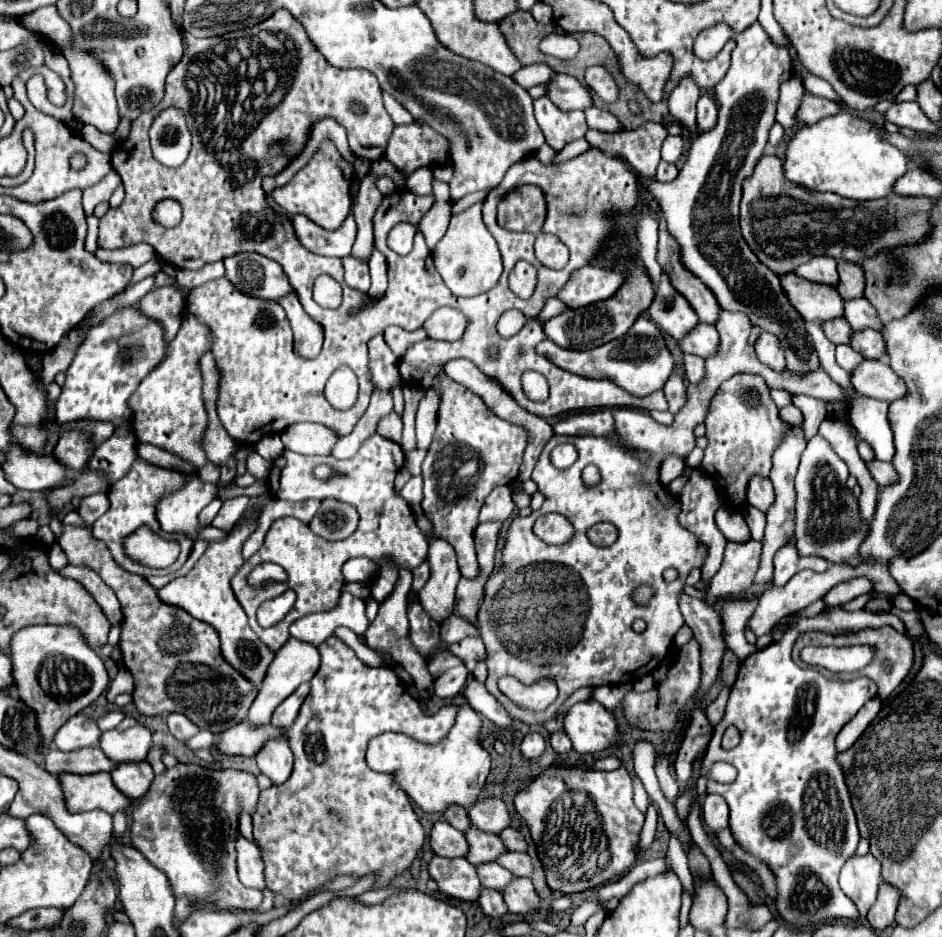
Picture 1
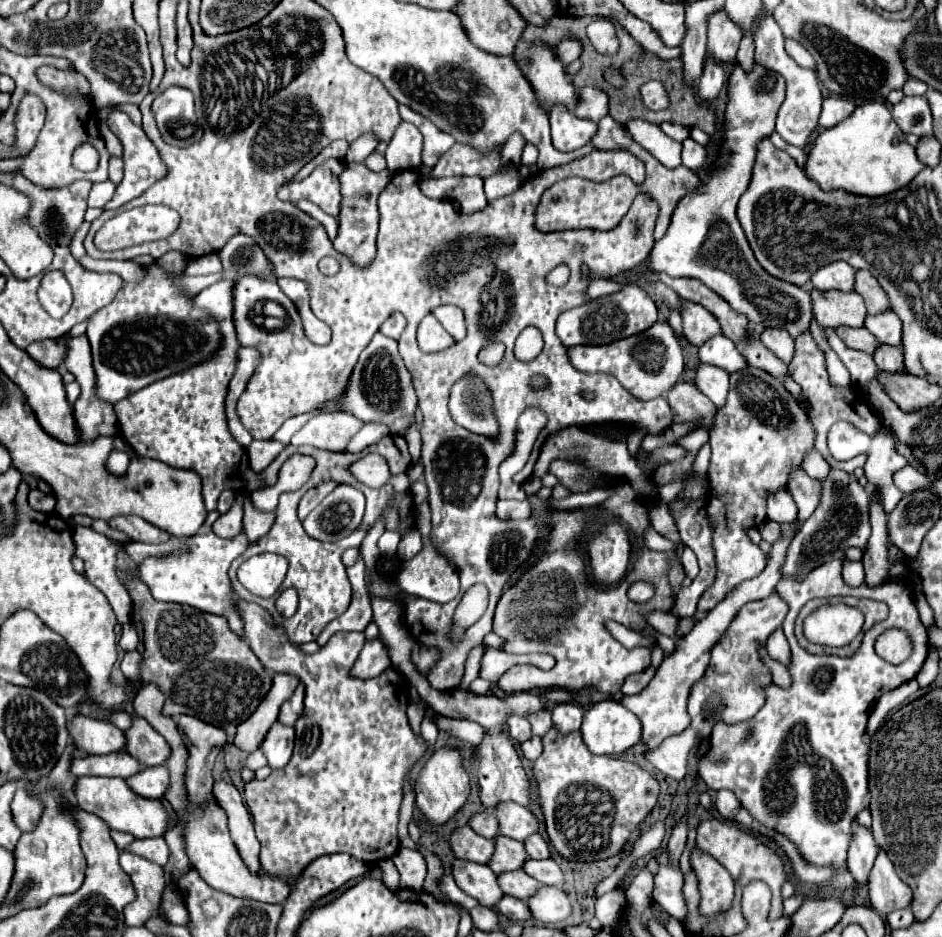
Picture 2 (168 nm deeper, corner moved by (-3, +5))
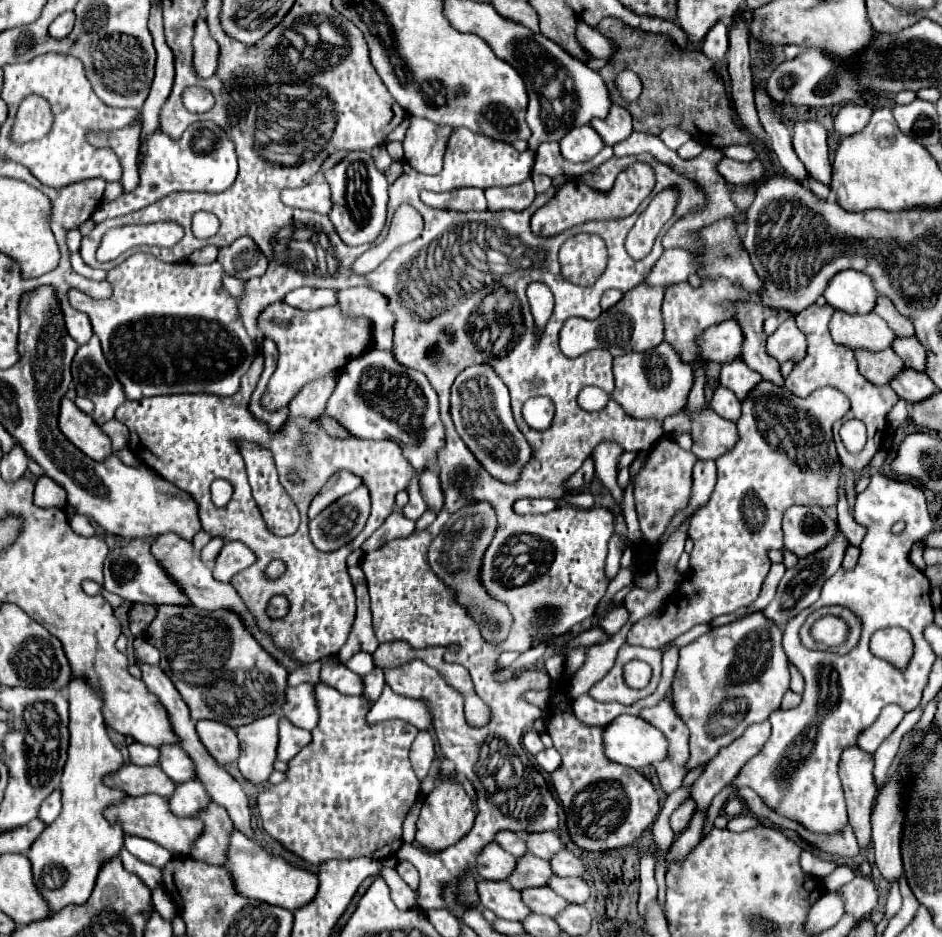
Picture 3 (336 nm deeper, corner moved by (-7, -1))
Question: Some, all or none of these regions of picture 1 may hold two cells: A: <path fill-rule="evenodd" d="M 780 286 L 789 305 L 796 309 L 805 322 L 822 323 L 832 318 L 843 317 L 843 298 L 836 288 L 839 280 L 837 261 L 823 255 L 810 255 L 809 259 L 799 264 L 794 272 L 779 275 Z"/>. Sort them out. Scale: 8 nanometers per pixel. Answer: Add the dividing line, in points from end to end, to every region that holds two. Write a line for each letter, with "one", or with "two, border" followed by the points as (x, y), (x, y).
A: two, border (794, 271), (808, 280), (835, 285)

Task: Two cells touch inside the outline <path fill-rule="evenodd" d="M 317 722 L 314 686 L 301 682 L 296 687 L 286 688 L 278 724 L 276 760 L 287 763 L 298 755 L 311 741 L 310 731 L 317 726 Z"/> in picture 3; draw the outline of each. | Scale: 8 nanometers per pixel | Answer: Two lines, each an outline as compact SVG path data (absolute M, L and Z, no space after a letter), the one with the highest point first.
M301 682L296 687L286 688L281 717L288 719L295 727L313 730L318 722L314 686L308 682Z
M282 717L278 724L278 736L276 760L285 763L298 755L312 739L310 731L295 727L295 724L291 724L288 719Z

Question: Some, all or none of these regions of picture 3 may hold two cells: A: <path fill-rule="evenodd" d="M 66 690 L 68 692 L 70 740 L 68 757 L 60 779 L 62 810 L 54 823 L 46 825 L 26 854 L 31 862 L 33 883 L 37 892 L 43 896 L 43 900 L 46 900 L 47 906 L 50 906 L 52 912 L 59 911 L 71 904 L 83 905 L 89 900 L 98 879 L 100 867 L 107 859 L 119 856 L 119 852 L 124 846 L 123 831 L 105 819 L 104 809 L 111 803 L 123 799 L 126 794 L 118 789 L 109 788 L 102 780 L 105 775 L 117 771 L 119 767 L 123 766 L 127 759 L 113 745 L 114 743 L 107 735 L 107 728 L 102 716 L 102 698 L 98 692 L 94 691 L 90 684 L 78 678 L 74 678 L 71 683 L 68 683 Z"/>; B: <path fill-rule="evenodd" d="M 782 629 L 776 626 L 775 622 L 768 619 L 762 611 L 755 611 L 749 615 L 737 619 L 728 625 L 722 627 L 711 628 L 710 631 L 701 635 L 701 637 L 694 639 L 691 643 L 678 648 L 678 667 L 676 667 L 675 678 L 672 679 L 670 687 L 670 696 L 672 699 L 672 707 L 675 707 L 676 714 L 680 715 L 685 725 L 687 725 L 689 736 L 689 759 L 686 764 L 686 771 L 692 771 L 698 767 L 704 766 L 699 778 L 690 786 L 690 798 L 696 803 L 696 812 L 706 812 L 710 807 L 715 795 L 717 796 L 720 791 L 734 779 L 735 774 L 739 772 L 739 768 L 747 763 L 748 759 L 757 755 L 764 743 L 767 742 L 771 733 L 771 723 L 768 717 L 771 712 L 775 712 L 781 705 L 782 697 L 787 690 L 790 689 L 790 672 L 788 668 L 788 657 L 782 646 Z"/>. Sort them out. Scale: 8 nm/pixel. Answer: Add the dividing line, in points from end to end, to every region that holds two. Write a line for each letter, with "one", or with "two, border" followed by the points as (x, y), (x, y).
A: one
B: two, border (767, 720), (751, 724), (737, 738), (725, 744), (703, 765)

